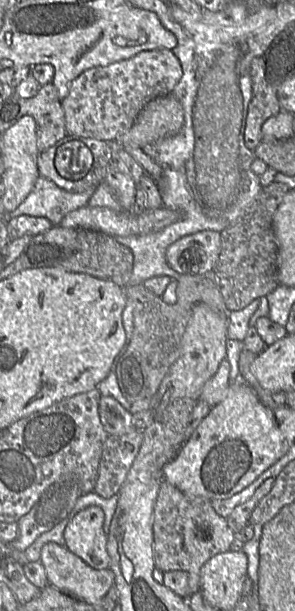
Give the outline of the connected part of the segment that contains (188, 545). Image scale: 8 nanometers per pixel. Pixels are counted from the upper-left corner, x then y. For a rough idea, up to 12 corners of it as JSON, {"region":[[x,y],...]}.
{"region":[[162,481],[153,513],[155,568],[187,572],[235,536],[209,499]]}

